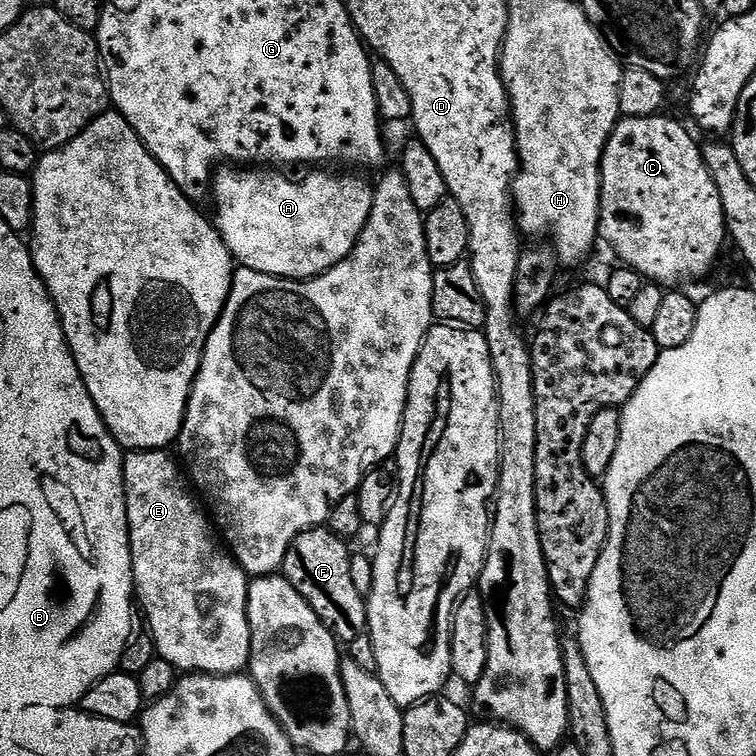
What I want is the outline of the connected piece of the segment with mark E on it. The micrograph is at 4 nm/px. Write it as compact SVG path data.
M132 450L124 457L124 501L128 511L134 596L139 607L141 604L148 615L148 628L152 631L152 640L156 643L157 650L160 651L157 652L159 659L170 662L173 668L184 674L234 676L247 669L250 658L250 577L218 539L213 521L206 515L197 497L184 489L184 484L180 481L181 469L177 461L172 461L168 454L164 450Z

